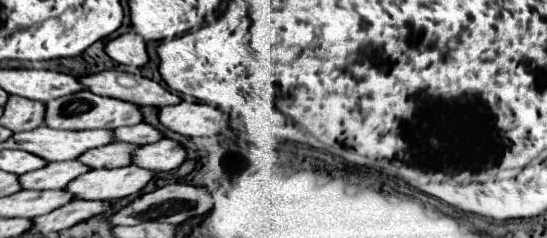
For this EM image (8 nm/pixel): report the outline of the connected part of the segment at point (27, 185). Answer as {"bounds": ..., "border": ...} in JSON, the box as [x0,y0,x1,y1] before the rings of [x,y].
{"bounds":[19,161,89,189],"border":[[[63,161],[63,163],[47,163],[43,169],[29,171],[19,177],[23,189],[63,189],[71,179],[89,171],[79,161]]]}

